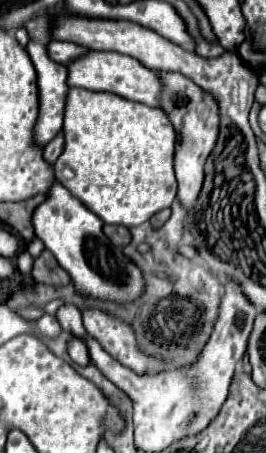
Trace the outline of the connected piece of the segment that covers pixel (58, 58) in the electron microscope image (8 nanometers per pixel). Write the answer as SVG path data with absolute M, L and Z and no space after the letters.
M53 40L49 44L49 54L51 58L55 58L55 62L59 64L69 64L69 62L75 62L75 58L81 58L85 56L89 50L83 48L83 46L77 46L73 42L59 42L59 40Z

